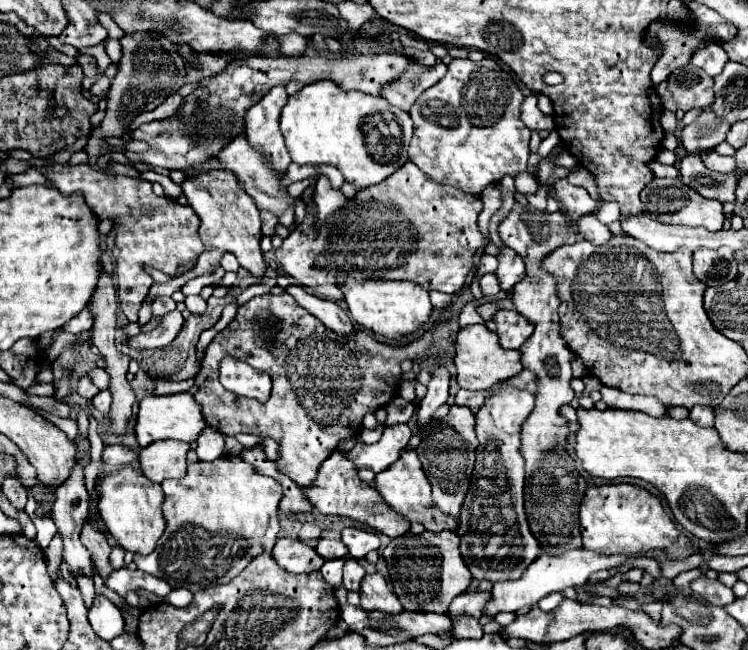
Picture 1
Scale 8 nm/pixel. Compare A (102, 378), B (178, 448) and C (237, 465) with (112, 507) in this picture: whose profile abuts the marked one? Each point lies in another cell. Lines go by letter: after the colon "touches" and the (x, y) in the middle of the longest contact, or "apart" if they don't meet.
A: apart
B: touches (148, 478)
C: touches (165, 524)

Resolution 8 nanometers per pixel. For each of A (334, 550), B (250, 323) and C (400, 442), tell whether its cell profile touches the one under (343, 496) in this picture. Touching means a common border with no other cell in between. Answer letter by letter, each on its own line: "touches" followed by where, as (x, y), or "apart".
A: apart
B: touches (318, 469)
C: touches (351, 461)

